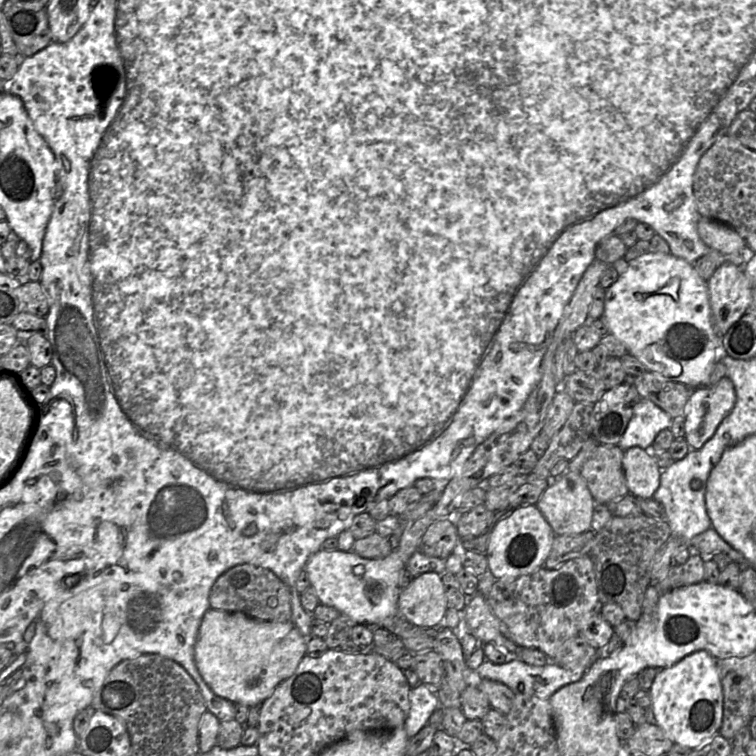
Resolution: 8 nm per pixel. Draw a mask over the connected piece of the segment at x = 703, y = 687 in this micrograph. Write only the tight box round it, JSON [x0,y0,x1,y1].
[649,650,723,750]

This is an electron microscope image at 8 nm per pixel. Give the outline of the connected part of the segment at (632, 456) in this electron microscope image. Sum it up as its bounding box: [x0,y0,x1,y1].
[623,447,661,498]

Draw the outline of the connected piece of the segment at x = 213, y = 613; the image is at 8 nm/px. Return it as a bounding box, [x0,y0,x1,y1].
[194,608,307,707]

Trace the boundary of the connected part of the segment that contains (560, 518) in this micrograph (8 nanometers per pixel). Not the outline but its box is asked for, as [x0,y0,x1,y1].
[537,471,595,535]

